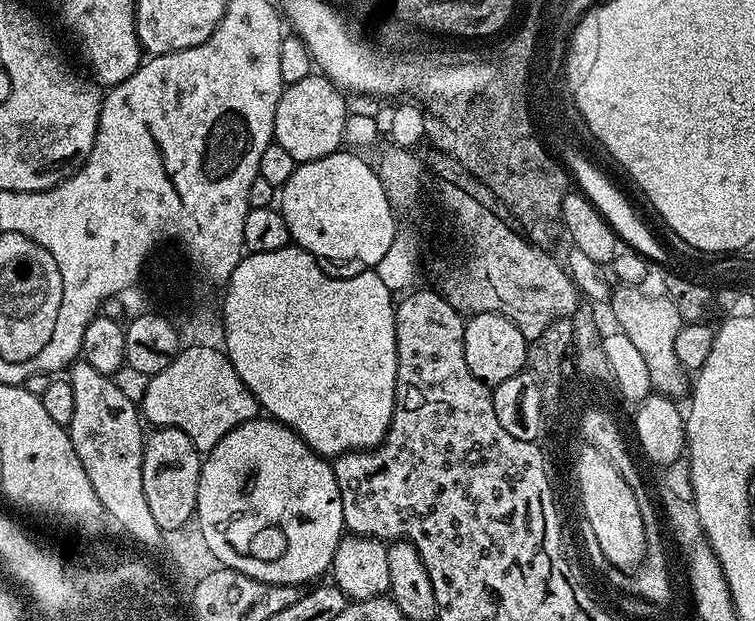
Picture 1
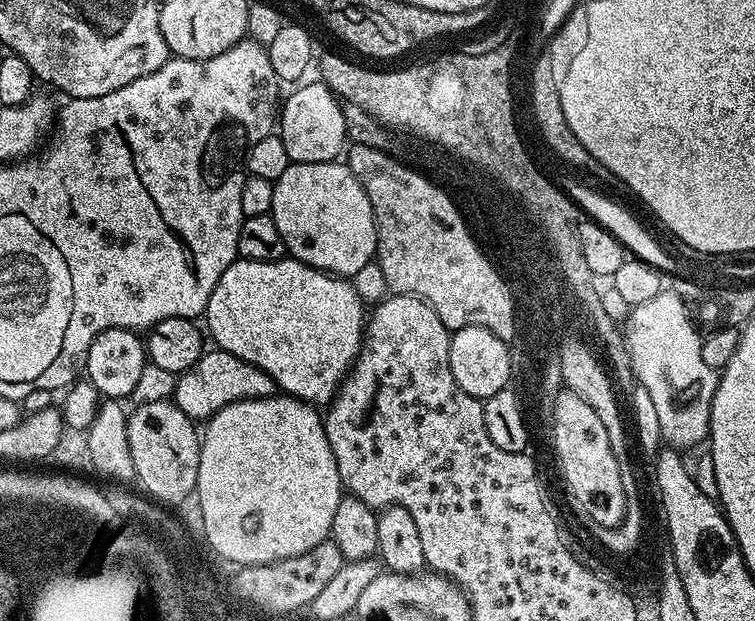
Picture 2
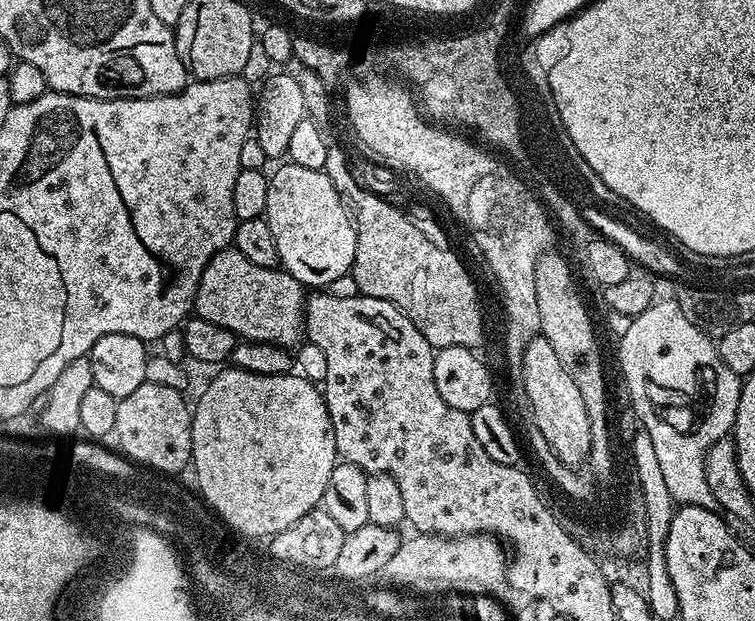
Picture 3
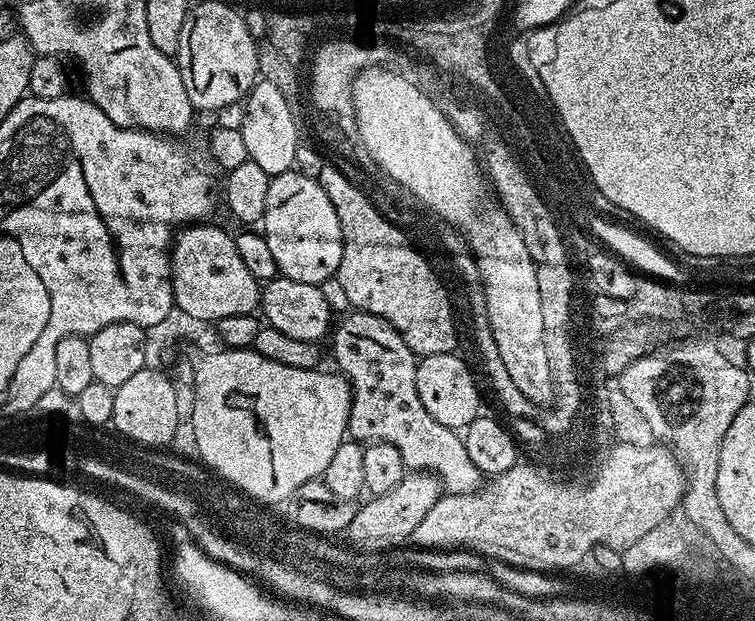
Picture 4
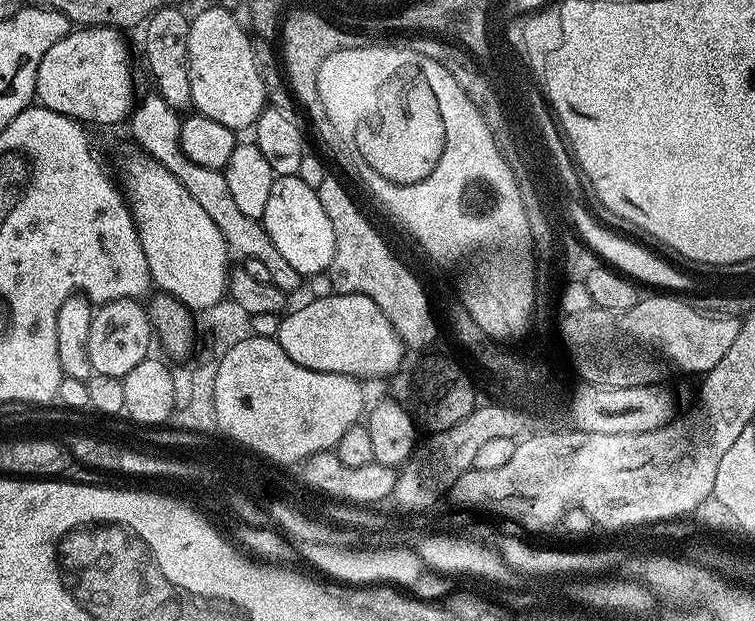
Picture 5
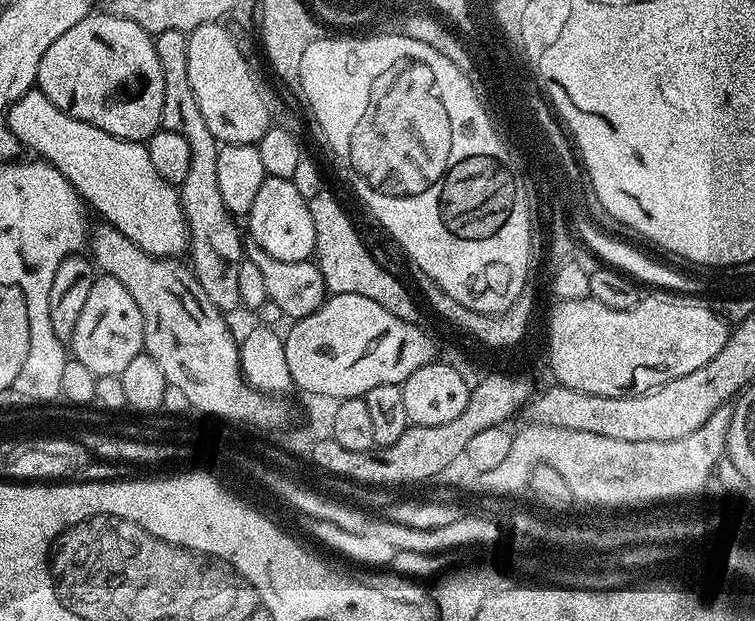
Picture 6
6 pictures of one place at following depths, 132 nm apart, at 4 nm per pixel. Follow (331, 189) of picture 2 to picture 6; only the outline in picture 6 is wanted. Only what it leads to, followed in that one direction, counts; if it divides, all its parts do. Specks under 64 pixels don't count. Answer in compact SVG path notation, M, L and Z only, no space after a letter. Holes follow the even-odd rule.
M265 175L254 206L250 206L246 217L246 232L251 243L262 246L266 254L282 262L298 262L309 259L315 253L314 221L310 218L308 201L298 194L298 186L291 179Z

